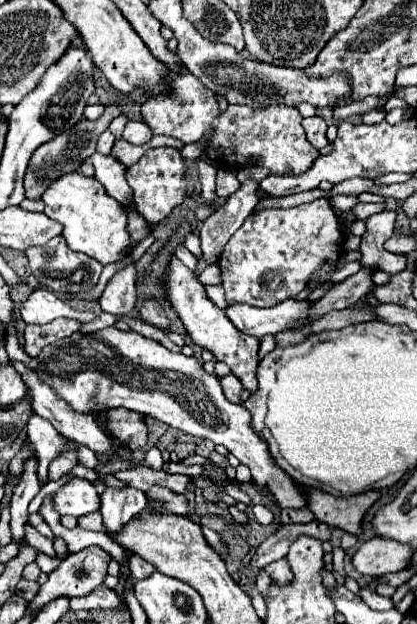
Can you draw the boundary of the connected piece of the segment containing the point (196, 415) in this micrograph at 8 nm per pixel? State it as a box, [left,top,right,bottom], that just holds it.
[35,326,307,508]

